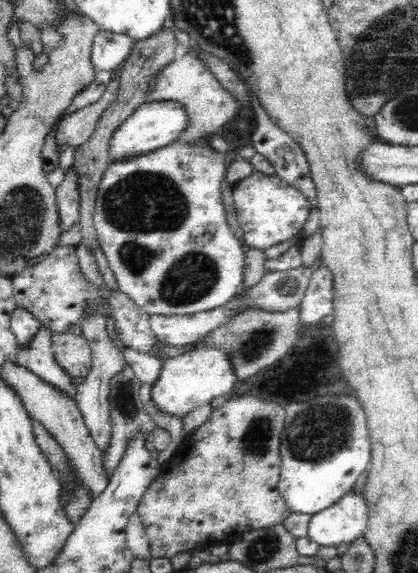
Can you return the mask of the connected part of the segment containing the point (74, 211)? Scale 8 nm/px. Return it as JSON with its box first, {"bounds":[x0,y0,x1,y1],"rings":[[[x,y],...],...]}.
{"bounds":[56,168,79,235],"rings":[[[72,168],[65,177],[65,181],[56,187],[56,206],[61,223],[60,235],[67,233],[69,229],[79,221],[79,194],[77,178]]]}

